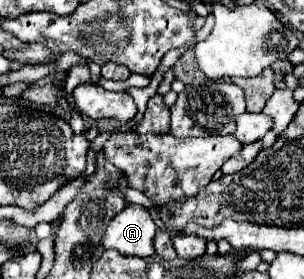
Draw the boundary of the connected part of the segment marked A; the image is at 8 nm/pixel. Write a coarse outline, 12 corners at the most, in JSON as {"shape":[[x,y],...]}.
{"shape":[[129,204],[109,222],[103,244],[151,258],[157,232],[149,210]]}

